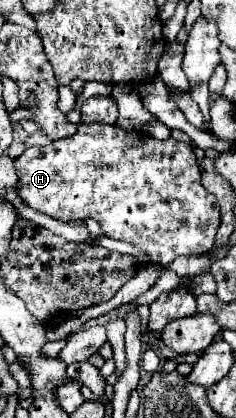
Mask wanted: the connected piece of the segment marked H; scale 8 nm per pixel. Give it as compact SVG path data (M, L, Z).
M78 124L78 130L76 134L68 136L68 138L62 138L62 140L56 140L48 146L42 146L42 148L28 148L24 150L22 156L16 158L16 172L18 172L18 186L16 186L16 194L18 198L38 210L38 212L44 212L56 220L62 220L62 222L72 222L74 218L94 218L100 226L102 226L102 232L104 236L108 238L114 238L114 240L122 240L122 242L128 242L140 250L146 252L146 260L156 264L156 266L164 266L168 268L178 256L202 256L202 254L208 254L210 252L210 244L214 244L214 232L218 230L218 224L220 224L220 208L218 208L218 200L214 194L210 194L202 182L200 182L200 170L198 170L198 164L196 164L196 158L194 158L194 150L190 148L190 144L186 142L178 142L174 138L168 138L168 140L156 140L144 132L126 132L122 128L118 128L116 124Z

